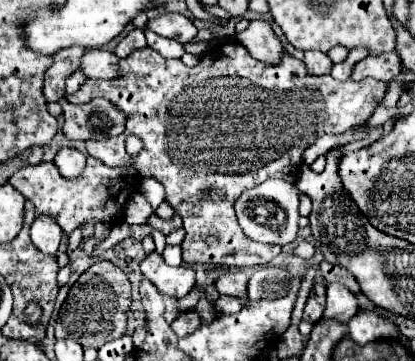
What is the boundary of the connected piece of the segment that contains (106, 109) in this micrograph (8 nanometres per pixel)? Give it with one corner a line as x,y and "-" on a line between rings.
95,99
85,105
73,105
69,101
61,101
63,107
63,135
67,139
77,139
77,141
101,141
107,137
121,135
125,131
125,115
107,99

